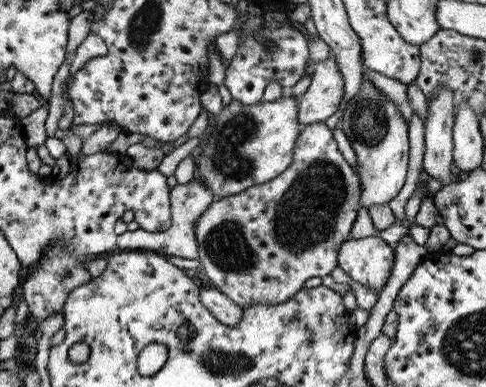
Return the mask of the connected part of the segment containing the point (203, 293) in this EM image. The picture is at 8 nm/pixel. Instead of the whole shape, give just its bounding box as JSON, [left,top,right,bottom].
[200,287,242,327]

